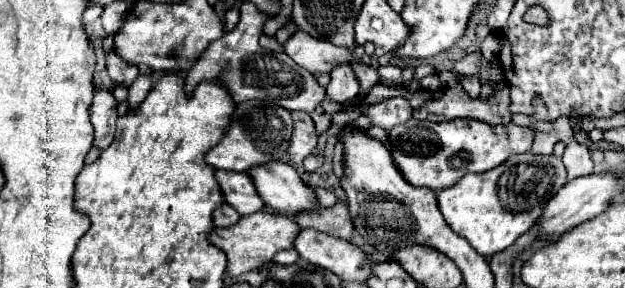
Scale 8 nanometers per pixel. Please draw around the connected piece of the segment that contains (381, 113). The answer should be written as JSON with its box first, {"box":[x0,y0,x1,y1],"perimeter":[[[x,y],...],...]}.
{"box":[365,99,413,129],"perimeter":[[[387,99],[365,107],[365,117],[369,117],[373,125],[383,129],[393,129],[395,125],[411,119],[412,115],[413,109],[405,99]]]}

